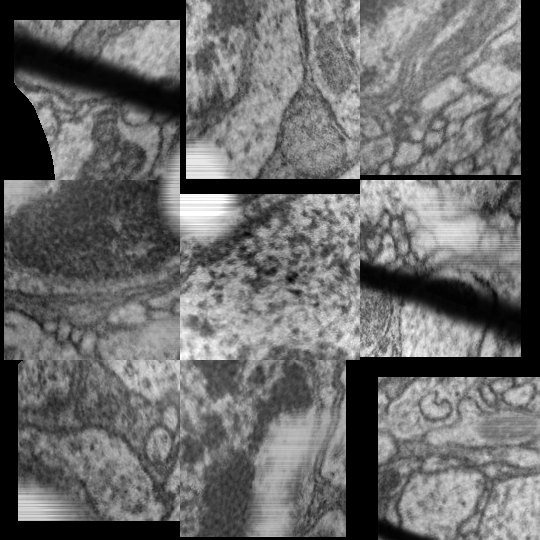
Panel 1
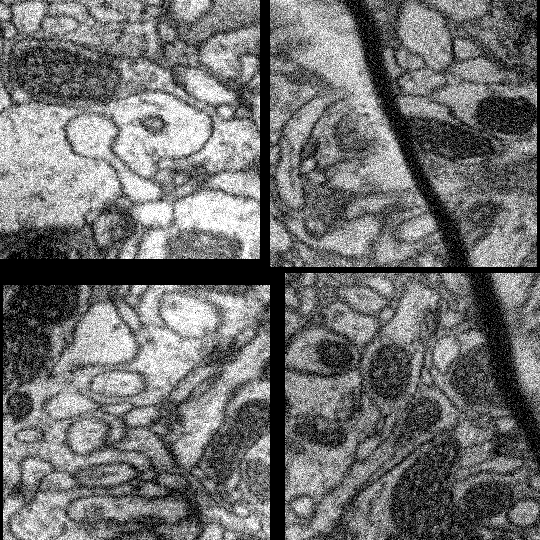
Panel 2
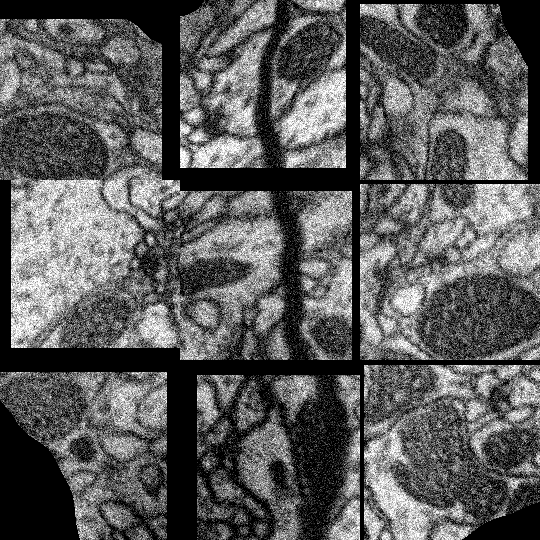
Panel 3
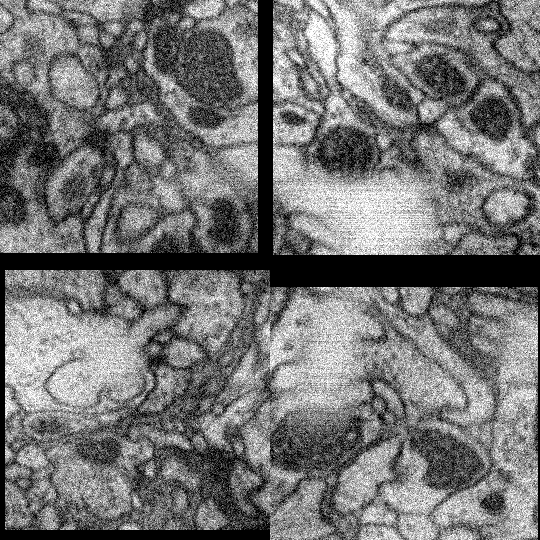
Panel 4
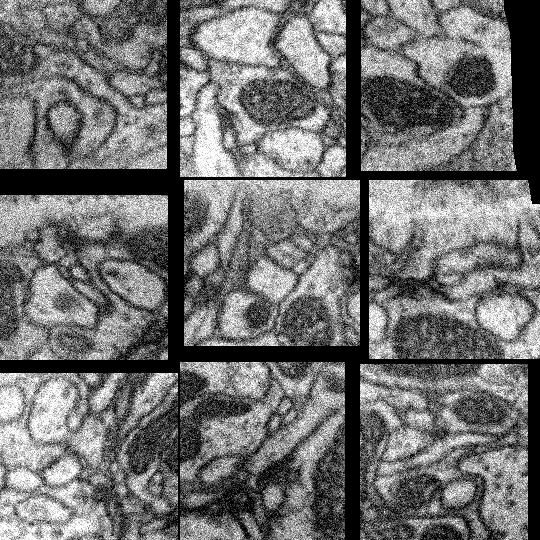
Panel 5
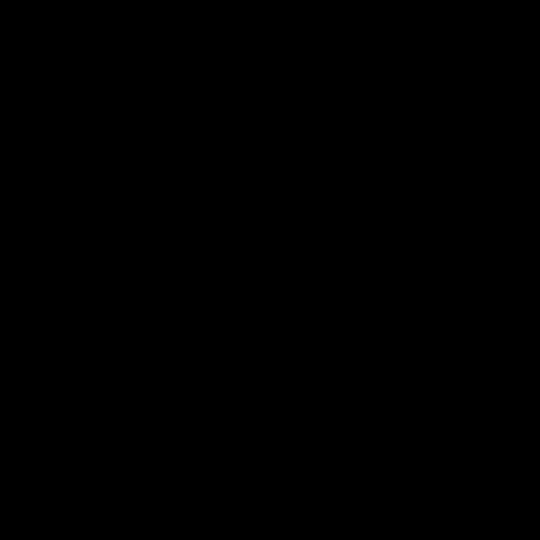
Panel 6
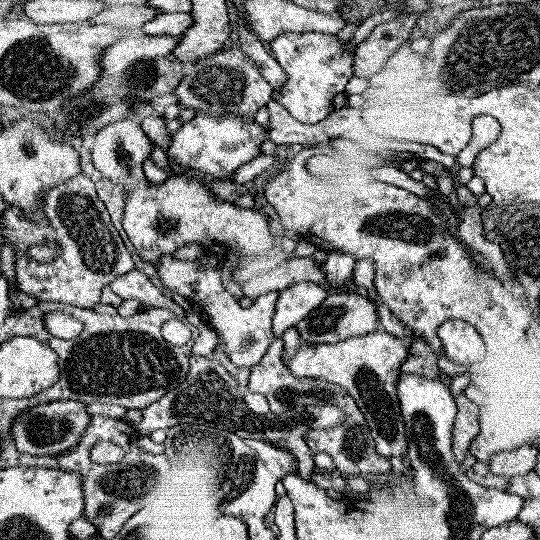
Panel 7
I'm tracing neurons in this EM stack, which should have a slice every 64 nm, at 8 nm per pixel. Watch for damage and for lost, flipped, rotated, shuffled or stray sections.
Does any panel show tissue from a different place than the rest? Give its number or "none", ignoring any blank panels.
1

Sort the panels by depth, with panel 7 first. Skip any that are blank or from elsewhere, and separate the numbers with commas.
7, 3, 2, 5, 4

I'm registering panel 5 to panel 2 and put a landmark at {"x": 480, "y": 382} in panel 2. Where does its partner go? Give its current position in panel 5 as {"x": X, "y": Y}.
{"x": 423, "y": 353}

